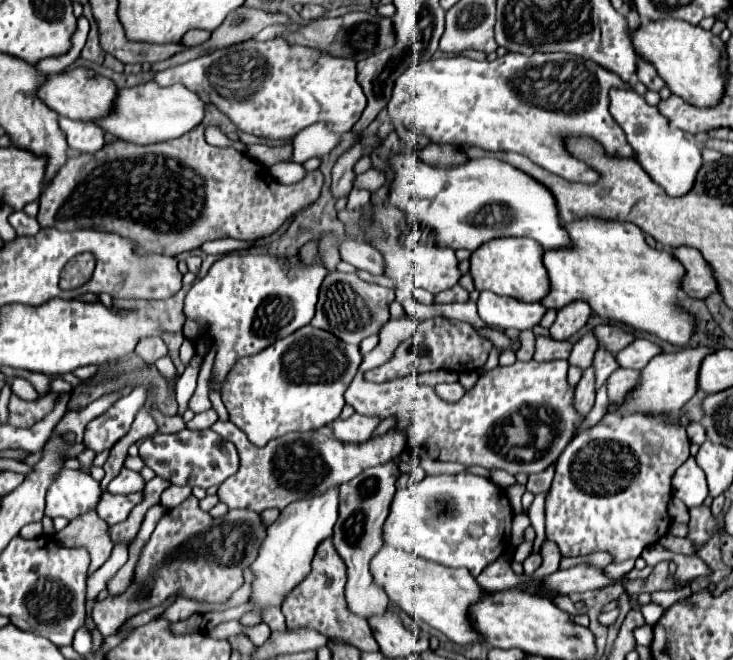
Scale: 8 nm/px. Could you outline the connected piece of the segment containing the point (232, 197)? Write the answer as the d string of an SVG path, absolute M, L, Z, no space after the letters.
M199 124L175 140L147 146L115 140L105 144L105 148L95 154L79 154L69 158L41 194L37 222L43 228L57 230L93 228L99 232L113 232L133 240L137 252L177 256L181 252L199 248L207 240L237 238L253 242L267 238L277 232L295 212L313 204L319 198L321 186L323 174L319 170L309 172L297 184L279 184L263 164L237 152L235 148L209 146L203 138L203 126Z

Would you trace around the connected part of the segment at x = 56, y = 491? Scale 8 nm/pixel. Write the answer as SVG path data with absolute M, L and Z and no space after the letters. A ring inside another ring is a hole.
M65 470L61 476L57 476L57 480L53 480L53 486L49 486L45 496L45 516L63 516L71 520L97 506L99 498L99 482L93 480L89 472Z

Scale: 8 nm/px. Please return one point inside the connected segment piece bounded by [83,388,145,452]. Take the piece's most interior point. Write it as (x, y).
(102, 432)

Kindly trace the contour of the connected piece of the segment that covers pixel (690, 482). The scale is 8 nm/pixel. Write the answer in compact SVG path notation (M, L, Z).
M689 458L673 476L675 498L683 500L687 506L701 506L707 498L707 482L703 470L697 466L695 458Z

